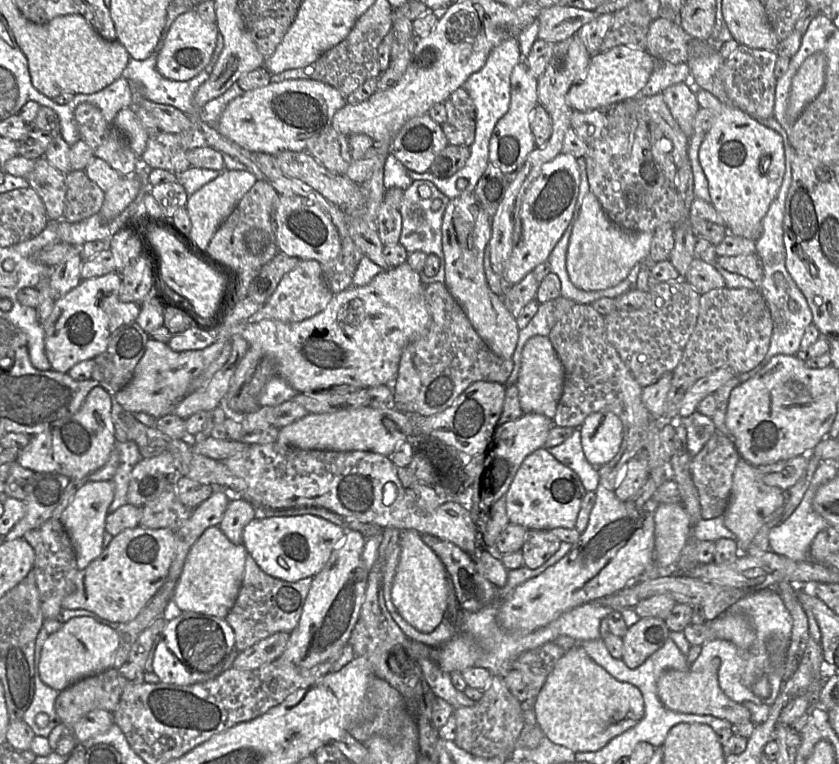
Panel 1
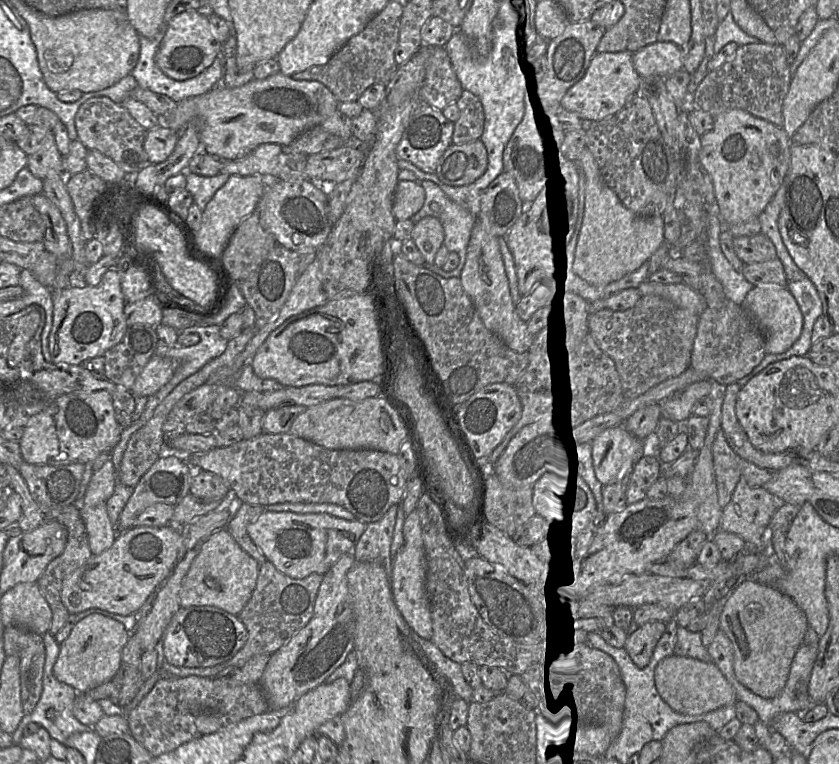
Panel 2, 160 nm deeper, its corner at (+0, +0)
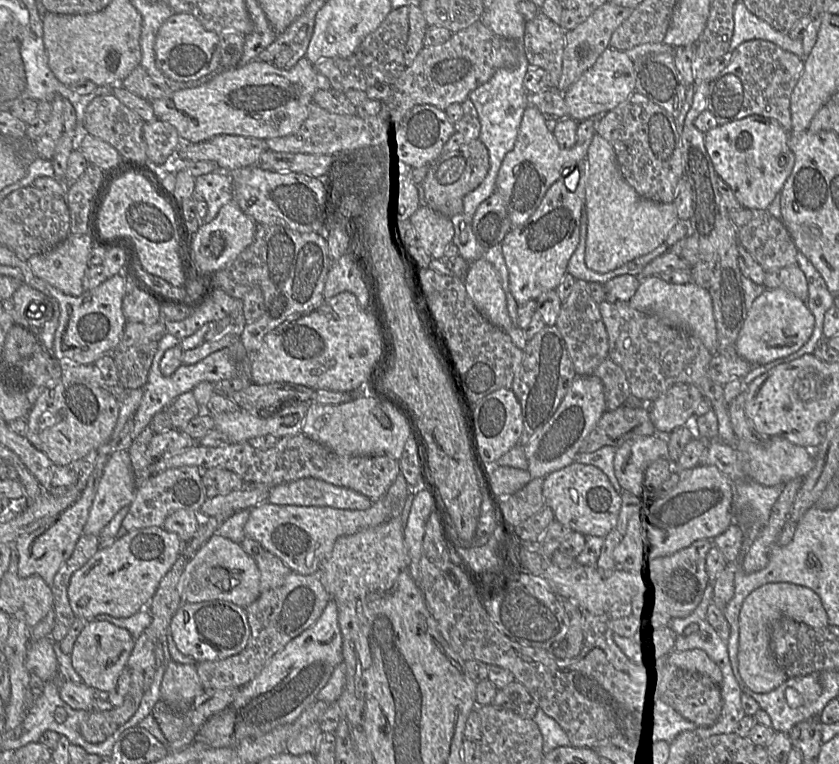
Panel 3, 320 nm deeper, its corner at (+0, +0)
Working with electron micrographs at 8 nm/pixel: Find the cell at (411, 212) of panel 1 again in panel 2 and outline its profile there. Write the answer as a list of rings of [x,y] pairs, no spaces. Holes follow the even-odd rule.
[[[430,180],[417,182],[425,191],[425,200],[422,208],[411,217],[411,220],[416,223],[427,216],[437,217],[444,228],[443,245],[450,252],[457,253],[459,257],[459,264],[454,270],[444,271],[433,264],[429,265],[429,268],[443,278],[459,278],[466,260],[472,228],[478,217],[448,198],[434,182]],[[432,202],[436,202],[440,206],[440,212],[431,209]]]

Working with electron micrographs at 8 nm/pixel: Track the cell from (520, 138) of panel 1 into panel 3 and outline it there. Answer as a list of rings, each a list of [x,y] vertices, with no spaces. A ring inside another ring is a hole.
[[[528,105],[522,117],[515,146],[504,157],[496,178],[496,192],[505,201],[513,227],[524,224],[530,218],[564,169],[586,159],[590,143],[591,139],[587,139],[583,144],[576,144],[571,149],[562,149],[552,132],[552,123],[545,119],[538,108]]]

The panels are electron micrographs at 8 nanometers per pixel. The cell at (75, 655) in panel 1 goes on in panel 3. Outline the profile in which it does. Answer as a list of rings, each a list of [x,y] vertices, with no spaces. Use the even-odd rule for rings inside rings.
[[[92,620],[83,628],[74,643],[70,654],[71,663],[83,683],[94,689],[109,692],[120,673],[127,667],[134,645],[135,639],[127,629],[105,620]]]

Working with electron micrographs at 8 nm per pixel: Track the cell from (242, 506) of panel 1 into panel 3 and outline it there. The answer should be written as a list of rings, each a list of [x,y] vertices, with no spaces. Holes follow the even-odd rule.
[[[245,537],[240,545],[257,564],[260,572],[260,593],[281,586],[287,575],[292,572],[278,557],[264,549],[257,541]]]

